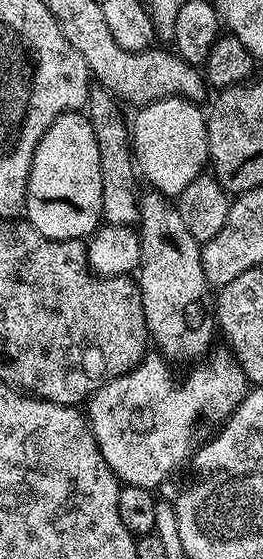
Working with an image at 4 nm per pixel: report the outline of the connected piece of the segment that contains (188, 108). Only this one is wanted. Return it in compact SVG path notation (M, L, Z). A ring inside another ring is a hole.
M165 97L162 100L151 101L149 104L141 106L135 113L130 123L131 130L131 150L135 159L135 166L139 171L139 174L148 182L152 183L151 188L155 192L160 192L169 197L177 197L184 191L184 188L188 187L189 183L192 183L192 179L201 176L201 173L205 170L207 163L209 162L209 153L207 151L207 125L206 116L202 107L197 102L187 100L185 97Z

